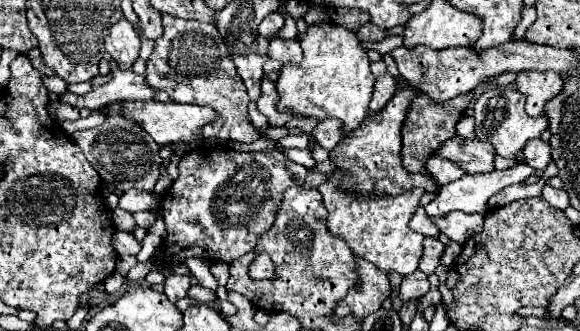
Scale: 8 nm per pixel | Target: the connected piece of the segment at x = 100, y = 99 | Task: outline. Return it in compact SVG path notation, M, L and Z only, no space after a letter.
M114 59L110 61L110 69L113 72L111 82L99 88L93 88L89 94L83 94L83 96L65 92L63 96L59 96L59 102L75 106L77 110L81 108L97 110L113 100L153 100L155 98L155 88L149 86L145 76L135 74L133 70L121 72Z

